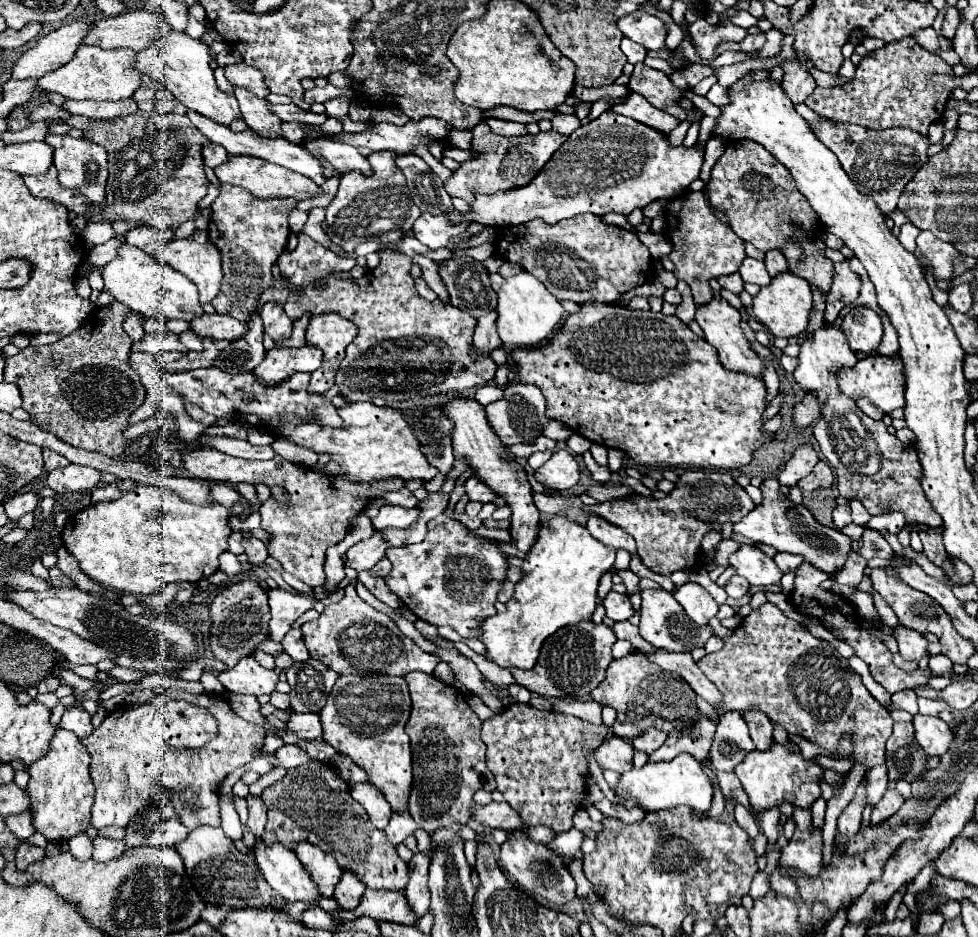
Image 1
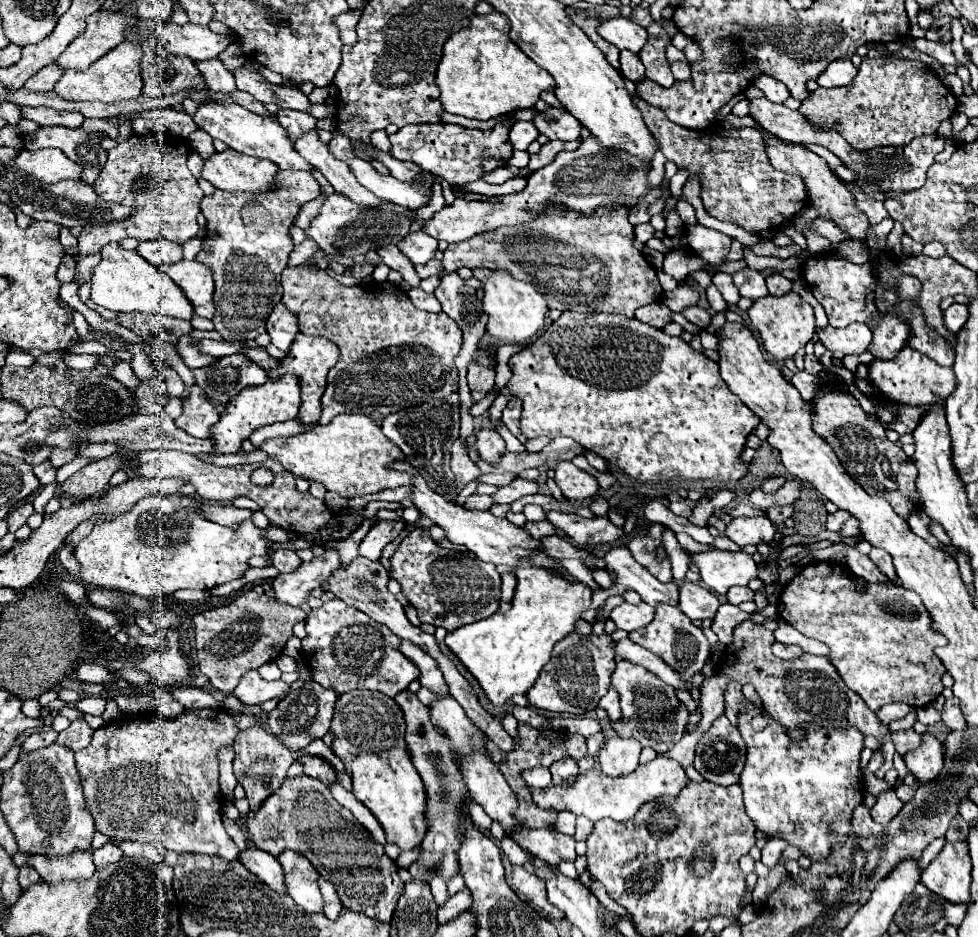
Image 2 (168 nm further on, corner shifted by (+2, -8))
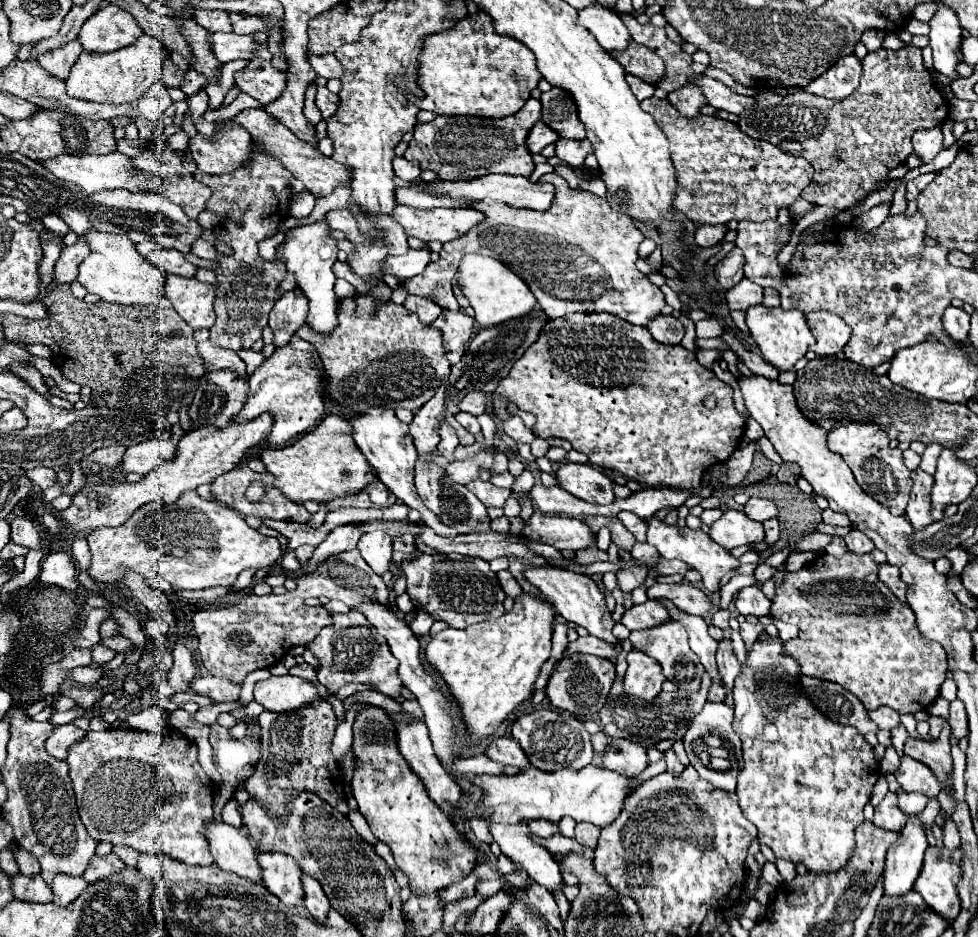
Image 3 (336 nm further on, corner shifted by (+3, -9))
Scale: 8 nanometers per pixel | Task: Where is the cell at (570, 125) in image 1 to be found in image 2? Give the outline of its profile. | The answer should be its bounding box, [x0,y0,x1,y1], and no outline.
[533,108,581,140]

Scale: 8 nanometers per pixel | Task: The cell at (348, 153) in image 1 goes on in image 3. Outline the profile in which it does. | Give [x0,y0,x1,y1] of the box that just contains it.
[396,175,554,211]

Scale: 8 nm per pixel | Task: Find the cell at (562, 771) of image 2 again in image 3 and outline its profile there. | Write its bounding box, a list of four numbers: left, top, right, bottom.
[512,709,594,771]

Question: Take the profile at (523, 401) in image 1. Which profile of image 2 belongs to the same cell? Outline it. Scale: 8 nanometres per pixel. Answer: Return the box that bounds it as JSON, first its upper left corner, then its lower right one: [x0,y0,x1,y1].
[477,428,505,464]

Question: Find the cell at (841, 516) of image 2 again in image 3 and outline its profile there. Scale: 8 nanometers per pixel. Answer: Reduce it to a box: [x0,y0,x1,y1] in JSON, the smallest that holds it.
[822,509,850,527]

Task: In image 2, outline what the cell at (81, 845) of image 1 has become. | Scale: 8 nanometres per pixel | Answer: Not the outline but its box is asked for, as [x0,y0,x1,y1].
[29,852,95,882]

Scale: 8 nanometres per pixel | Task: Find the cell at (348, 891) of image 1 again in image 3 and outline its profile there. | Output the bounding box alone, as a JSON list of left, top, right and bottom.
[302,875,330,921]

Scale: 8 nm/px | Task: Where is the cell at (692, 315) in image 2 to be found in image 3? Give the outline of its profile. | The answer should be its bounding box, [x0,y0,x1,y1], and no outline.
[722,333,780,379]

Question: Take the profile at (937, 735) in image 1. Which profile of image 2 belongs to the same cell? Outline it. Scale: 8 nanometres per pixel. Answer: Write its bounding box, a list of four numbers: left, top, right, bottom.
[905,732,943,782]

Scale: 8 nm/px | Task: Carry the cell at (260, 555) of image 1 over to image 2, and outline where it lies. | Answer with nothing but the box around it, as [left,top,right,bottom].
[201,504,251,528]

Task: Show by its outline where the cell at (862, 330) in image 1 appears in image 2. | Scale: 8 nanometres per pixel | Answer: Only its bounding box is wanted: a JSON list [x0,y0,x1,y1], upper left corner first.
[817,322,871,354]

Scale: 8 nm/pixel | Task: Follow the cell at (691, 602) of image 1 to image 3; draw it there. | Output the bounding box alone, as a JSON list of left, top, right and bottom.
[646,583,712,615]

